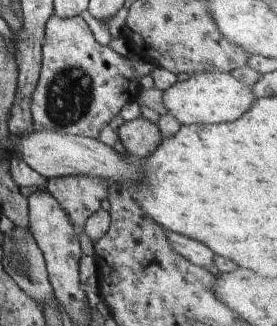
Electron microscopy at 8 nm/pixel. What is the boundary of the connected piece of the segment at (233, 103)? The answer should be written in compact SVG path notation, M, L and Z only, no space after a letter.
M211 70L191 75L188 80L176 82L163 91L163 106L181 126L191 124L223 124L237 120L257 100L253 90L232 73Z

